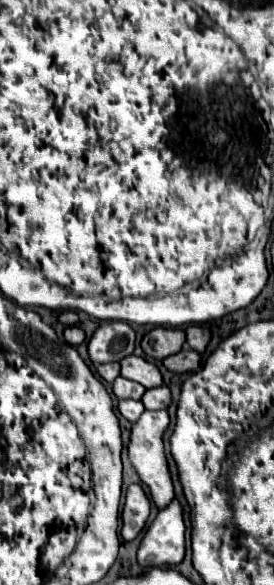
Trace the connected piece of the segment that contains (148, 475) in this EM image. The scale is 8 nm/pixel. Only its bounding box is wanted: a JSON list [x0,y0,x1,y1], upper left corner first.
[128,410,174,510]

